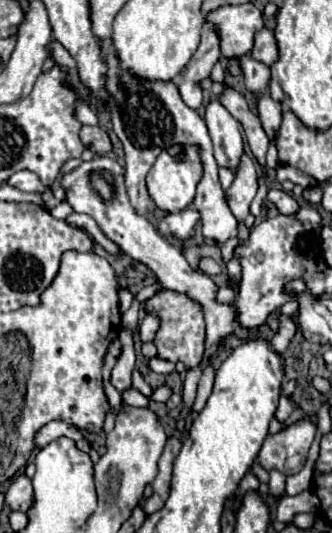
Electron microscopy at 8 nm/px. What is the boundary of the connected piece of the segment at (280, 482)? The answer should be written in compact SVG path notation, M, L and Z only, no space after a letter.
M273 468L269 472L269 492L277 498L283 498L285 496L285 480L287 480L287 476L283 476L283 472Z

